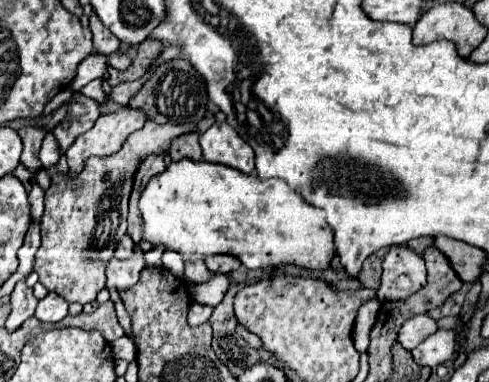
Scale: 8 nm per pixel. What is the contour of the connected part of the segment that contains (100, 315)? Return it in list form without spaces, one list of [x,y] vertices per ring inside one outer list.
[[[105,302],[101,304],[97,310],[95,310],[95,320],[91,320],[95,324],[91,324],[91,328],[99,330],[103,334],[103,338],[109,343],[113,342],[115,338],[123,336],[123,328],[117,320],[117,314],[115,314],[115,306],[113,302]]]

